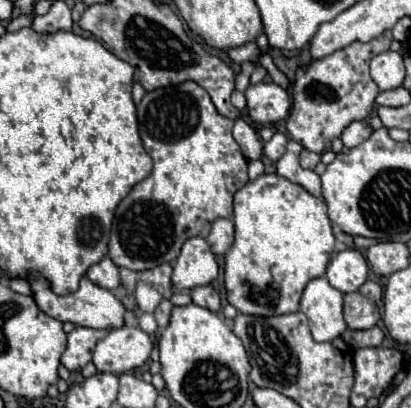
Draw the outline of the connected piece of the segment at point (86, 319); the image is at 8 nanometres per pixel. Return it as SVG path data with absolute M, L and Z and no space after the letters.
M31 274L31 290L33 290L33 298L37 302L37 306L61 320L61 322L73 322L77 326L85 326L85 328L99 328L99 330L113 330L113 328L121 328L125 326L125 306L121 300L117 300L109 290L93 284L89 278L83 276L81 280L81 286L77 292L73 294L67 294L67 296L55 296L51 290L49 290L49 284L47 280L43 280L41 276L37 274Z

